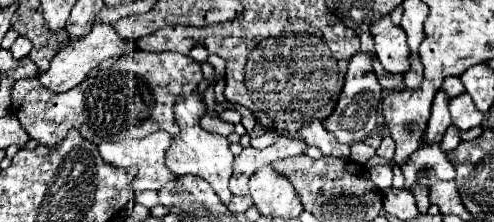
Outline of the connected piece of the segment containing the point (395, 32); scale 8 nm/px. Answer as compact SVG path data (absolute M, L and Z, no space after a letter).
M383 16L373 24L375 56L383 68L391 74L405 74L411 70L411 50L401 26L395 26L389 16Z

